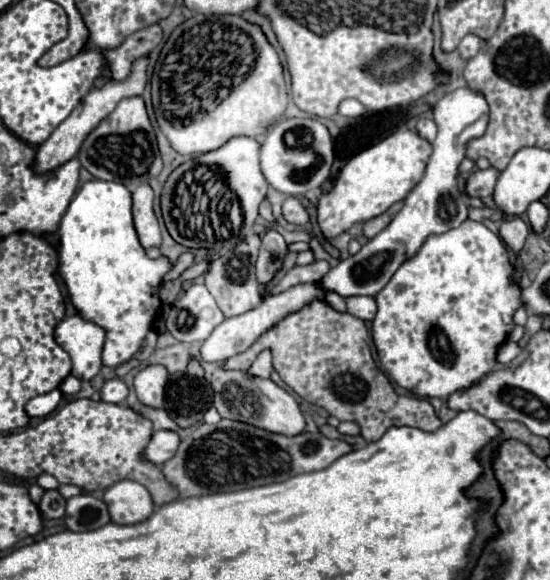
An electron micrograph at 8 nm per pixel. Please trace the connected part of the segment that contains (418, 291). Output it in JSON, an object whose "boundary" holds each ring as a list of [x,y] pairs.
{"boundary":[[[465,220],[459,228],[453,228],[445,234],[439,236],[429,236],[427,242],[421,246],[419,254],[407,262],[401,264],[401,268],[393,274],[391,282],[381,290],[381,294],[377,294],[377,316],[371,322],[373,326],[373,342],[377,348],[377,356],[383,364],[383,368],[389,372],[389,376],[407,392],[419,396],[419,398],[449,398],[449,394],[469,388],[473,382],[477,382],[477,378],[485,376],[489,370],[493,370],[493,366],[497,364],[497,348],[501,346],[501,342],[509,336],[509,332],[513,330],[513,314],[515,310],[521,306],[521,290],[509,280],[513,272],[513,264],[509,260],[509,252],[505,248],[505,244],[501,242],[501,238],[497,234],[493,234],[485,224],[481,222],[473,222],[473,220]]]}

